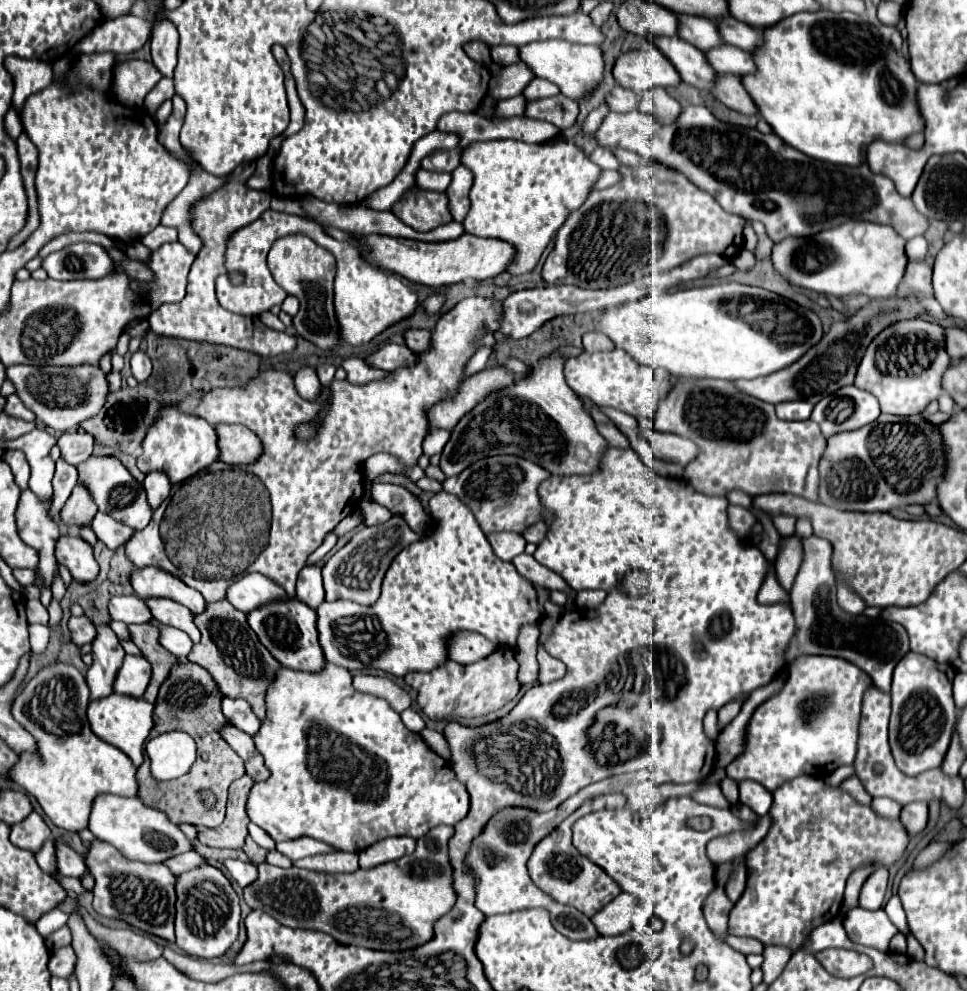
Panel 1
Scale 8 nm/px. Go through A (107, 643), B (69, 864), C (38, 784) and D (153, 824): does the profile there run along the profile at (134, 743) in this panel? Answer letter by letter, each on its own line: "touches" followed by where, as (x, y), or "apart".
A: touches (102, 698)
B: apart
C: touches (104, 740)
D: apart

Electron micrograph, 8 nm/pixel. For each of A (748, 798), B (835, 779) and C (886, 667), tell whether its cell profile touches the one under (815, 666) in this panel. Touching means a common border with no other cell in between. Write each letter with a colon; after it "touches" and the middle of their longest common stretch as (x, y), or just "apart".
A: touches (756, 782)
B: touches (836, 768)
C: touches (838, 657)

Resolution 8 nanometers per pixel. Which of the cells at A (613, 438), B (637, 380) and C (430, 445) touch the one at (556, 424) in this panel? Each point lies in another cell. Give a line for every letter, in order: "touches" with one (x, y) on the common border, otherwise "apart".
A: touches (600, 434)
B: touches (565, 374)
C: touches (445, 443)

